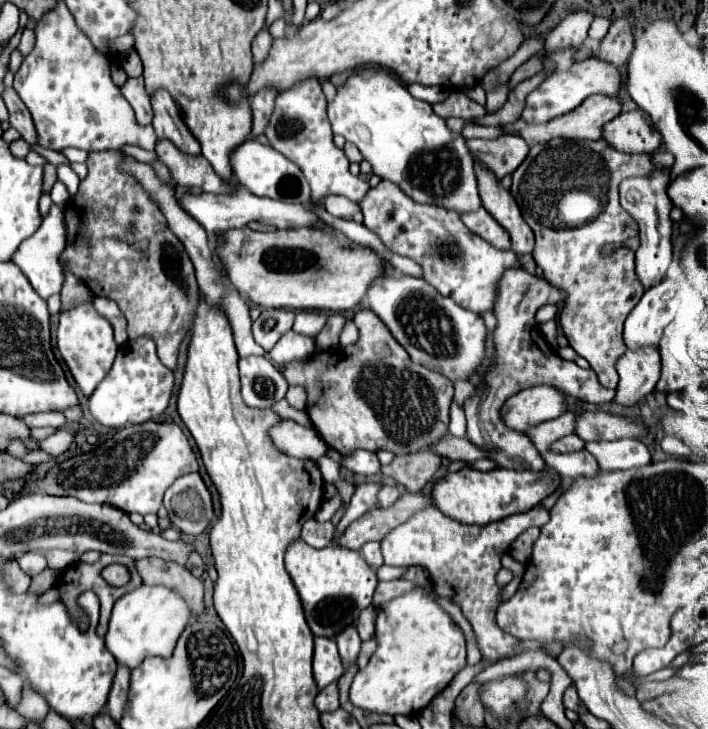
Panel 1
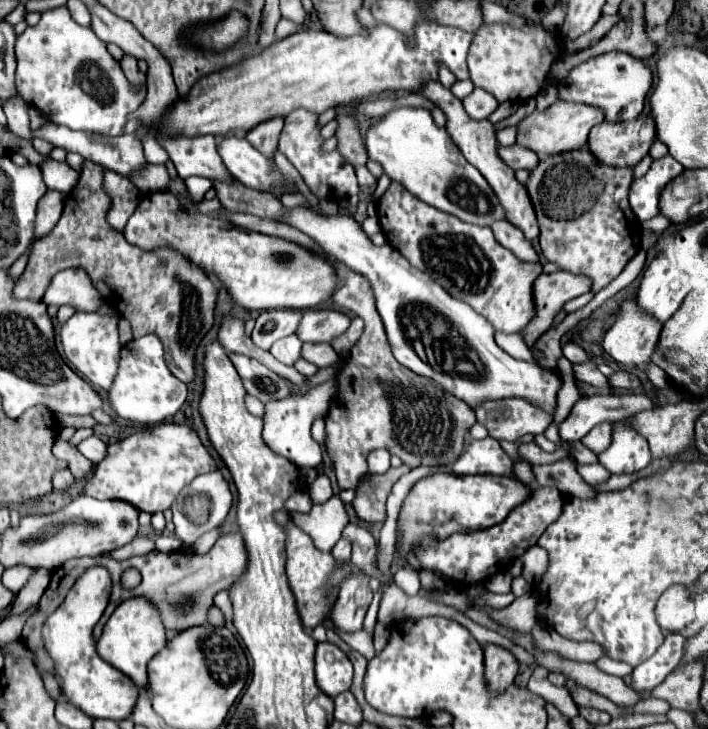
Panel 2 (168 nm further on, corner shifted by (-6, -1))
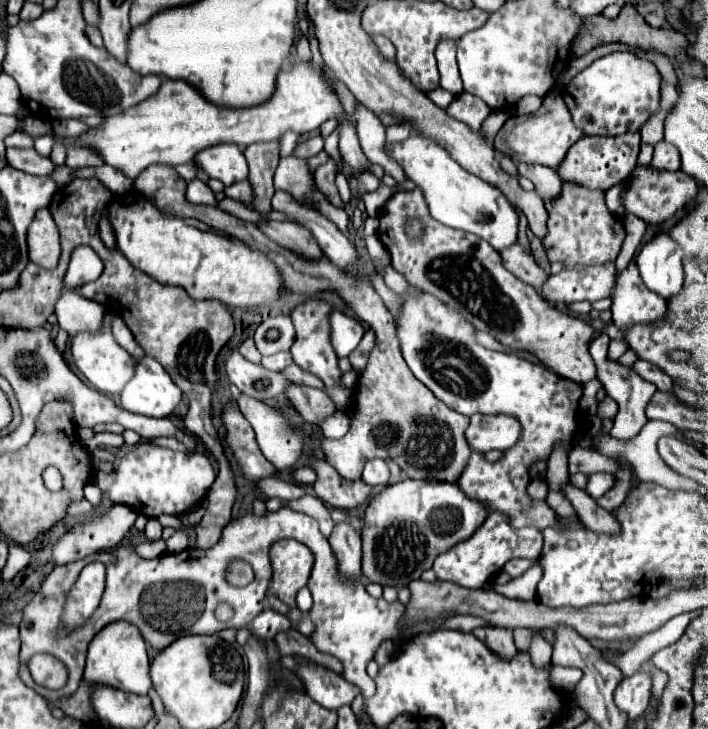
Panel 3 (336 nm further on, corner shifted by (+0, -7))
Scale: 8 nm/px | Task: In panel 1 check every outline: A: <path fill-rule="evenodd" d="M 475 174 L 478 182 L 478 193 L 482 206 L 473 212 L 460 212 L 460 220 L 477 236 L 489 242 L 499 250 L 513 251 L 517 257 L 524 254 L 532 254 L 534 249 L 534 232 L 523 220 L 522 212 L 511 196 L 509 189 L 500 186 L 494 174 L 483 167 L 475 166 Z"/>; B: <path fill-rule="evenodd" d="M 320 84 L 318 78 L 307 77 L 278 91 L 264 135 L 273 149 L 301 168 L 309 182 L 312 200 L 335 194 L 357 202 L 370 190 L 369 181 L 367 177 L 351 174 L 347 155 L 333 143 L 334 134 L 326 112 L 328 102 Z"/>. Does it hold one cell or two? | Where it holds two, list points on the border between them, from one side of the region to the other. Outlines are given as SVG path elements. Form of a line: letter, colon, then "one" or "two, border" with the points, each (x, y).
A: two, border (482, 205), (505, 231), (509, 238), (510, 249)
B: one

